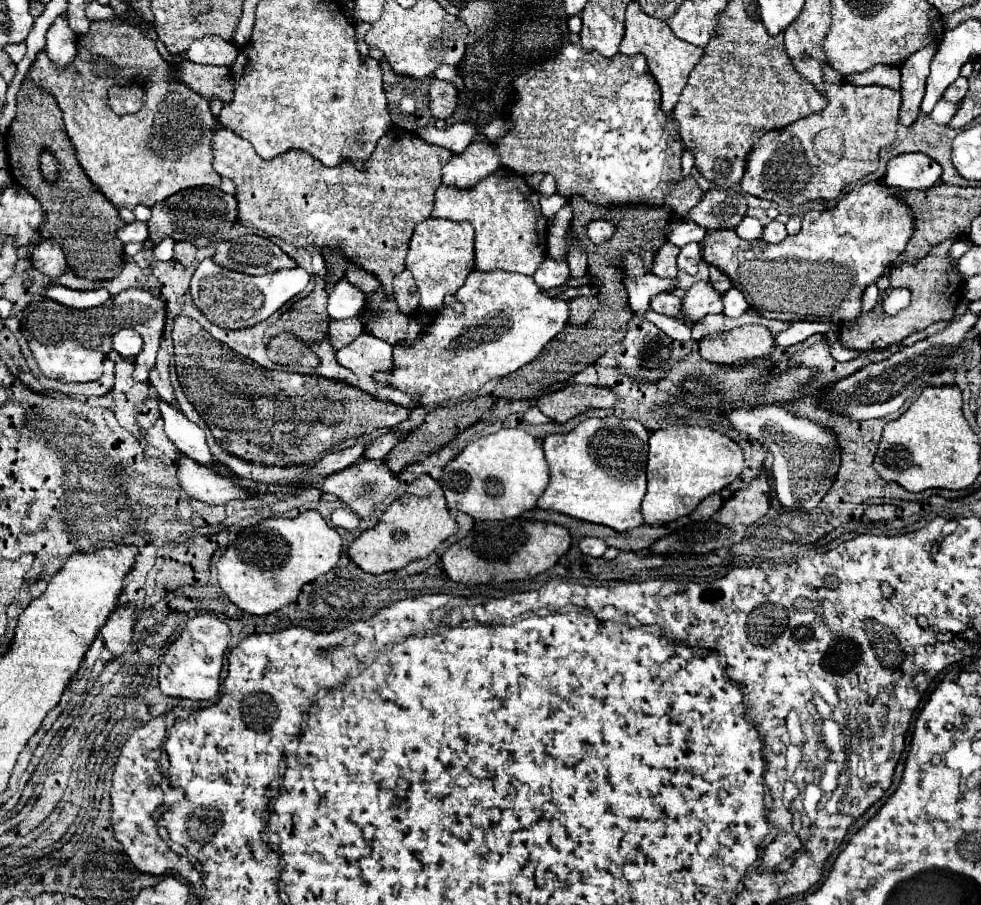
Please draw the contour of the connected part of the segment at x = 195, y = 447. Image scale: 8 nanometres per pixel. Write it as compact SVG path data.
M160 400L160 414L162 414L162 420L164 420L166 436L172 440L172 444L182 454L186 454L188 458L192 458L192 460L196 460L204 466L216 462L216 458L210 454L210 450L206 446L204 430L198 428L192 420L188 420L180 412L180 408Z

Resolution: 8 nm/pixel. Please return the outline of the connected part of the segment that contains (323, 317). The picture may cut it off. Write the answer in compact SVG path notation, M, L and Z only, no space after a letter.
M320 280L314 290L294 302L264 334L264 342L270 342L272 336L280 332L288 332L298 336L306 346L316 346L324 338L328 338L328 324L330 316L326 312L326 302L328 302L328 292L324 280Z

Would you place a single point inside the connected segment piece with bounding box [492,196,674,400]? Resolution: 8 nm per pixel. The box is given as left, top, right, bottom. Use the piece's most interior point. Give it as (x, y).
(640, 230)

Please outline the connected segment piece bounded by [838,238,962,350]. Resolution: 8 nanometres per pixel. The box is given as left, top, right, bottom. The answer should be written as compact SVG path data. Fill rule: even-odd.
M948 238L948 240L932 246L928 256L924 256L916 262L902 262L900 266L892 268L888 274L890 286L892 288L900 288L900 286L910 288L910 292L912 292L910 306L900 310L894 316L888 316L882 306L876 306L870 312L862 312L860 318L854 318L852 322L842 322L840 330L838 330L840 344L850 350L888 348L888 346L900 344L910 334L920 332L938 320L950 320L954 316L954 306L950 304L950 296L954 292L962 290L962 278L956 270L956 262L948 260L948 250L950 250L952 242L954 242L954 238Z

